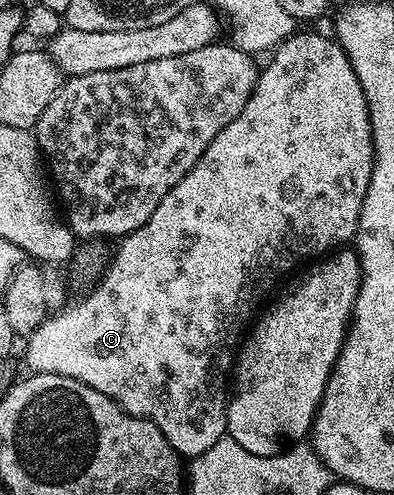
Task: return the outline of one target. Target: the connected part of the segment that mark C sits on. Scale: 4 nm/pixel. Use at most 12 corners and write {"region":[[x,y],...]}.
{"region":[[299,30],[102,278],[25,340],[226,433],[271,287],[354,241],[365,94]]}

